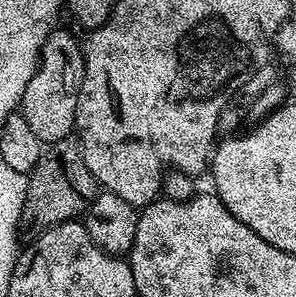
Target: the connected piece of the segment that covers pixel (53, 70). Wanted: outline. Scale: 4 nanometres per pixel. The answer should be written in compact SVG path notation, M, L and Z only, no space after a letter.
M63 26L57 27L46 38L36 73L30 78L18 105L30 130L38 134L41 145L56 144L68 135L73 135L76 127L76 99L83 77L84 54L81 41L76 41L75 34L67 32Z

